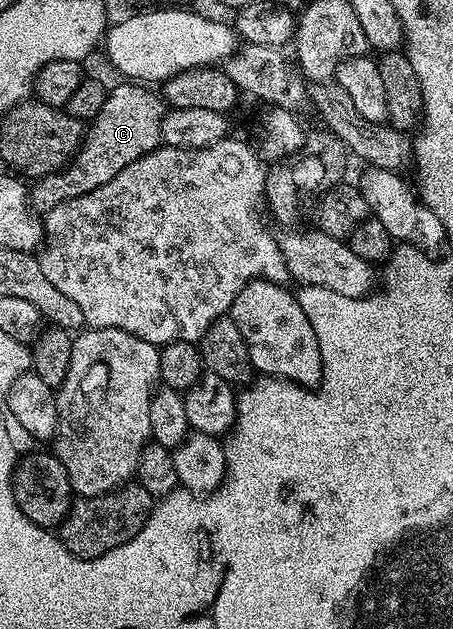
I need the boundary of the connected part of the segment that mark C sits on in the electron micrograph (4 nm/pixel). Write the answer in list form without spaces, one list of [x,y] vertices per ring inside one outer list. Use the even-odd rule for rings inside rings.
[[[118,82],[106,93],[104,110],[85,129],[82,145],[74,153],[65,168],[50,172],[35,179],[28,192],[28,204],[35,213],[45,214],[52,211],[60,202],[80,198],[104,182],[112,182],[124,166],[136,162],[144,154],[162,144],[162,119],[166,117],[168,105],[153,87],[141,82]]]

